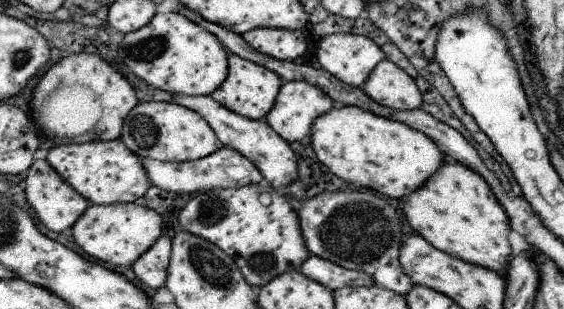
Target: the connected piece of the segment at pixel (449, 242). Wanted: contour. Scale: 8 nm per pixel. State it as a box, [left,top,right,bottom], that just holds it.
[399,161,511,273]

